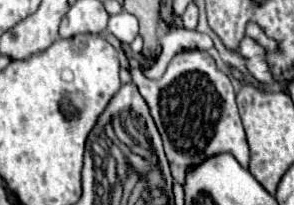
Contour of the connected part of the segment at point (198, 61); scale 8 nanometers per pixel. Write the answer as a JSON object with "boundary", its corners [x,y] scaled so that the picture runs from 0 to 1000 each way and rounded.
{"boundary":[[[663,239],[602,259],[534,395],[493,385],[480,337],[446,337],[446,376],[500,493],[514,571],[554,668],[561,756],[595,883],[622,902],[629,824],[731,746],[786,746],[827,815],[847,805],[847,717],[806,551],[793,415],[779,376],[738,337],[731,288],[704,249]]]}

